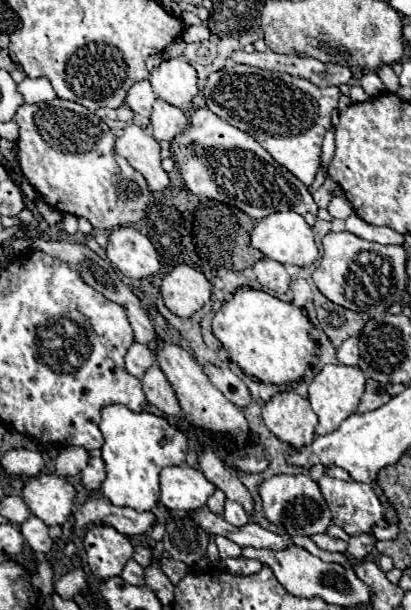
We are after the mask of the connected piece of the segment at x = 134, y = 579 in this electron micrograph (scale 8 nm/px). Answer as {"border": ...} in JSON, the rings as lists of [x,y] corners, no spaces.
{"border":[[[129,560],[129,564],[125,564],[121,578],[123,578],[125,582],[129,582],[129,584],[135,584],[135,586],[143,586],[143,584],[145,584],[143,568],[141,568],[135,560]]]}

